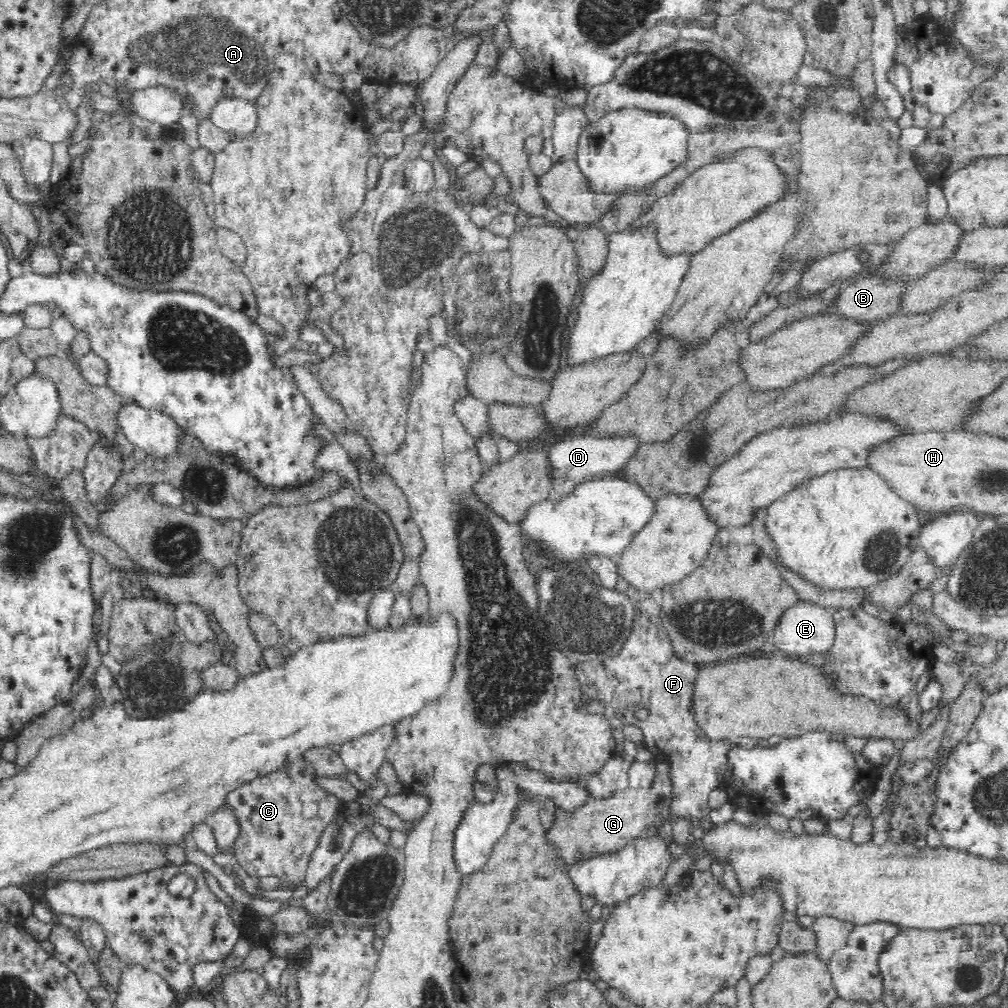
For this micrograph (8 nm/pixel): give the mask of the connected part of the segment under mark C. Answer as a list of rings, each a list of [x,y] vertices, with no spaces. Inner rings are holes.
[[[300,756],[273,773],[232,789],[226,796],[225,805],[232,809],[239,826],[232,846],[240,868],[248,876],[280,878],[280,889],[290,892],[305,880],[309,860],[324,830],[348,816],[345,813],[348,805],[318,786],[316,778],[316,768]]]

